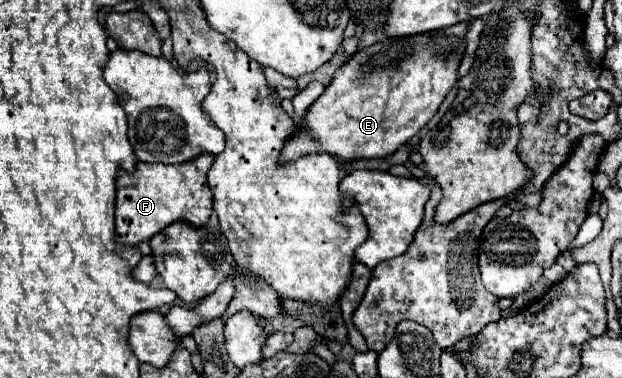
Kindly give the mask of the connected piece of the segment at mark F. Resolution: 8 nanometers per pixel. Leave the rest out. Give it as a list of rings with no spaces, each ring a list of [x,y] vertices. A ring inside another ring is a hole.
[[[202,154],[186,164],[144,164],[138,162],[134,172],[118,170],[116,176],[115,233],[118,244],[136,246],[174,222],[188,222],[196,228],[204,226],[214,212],[212,190],[206,174],[214,156]]]

